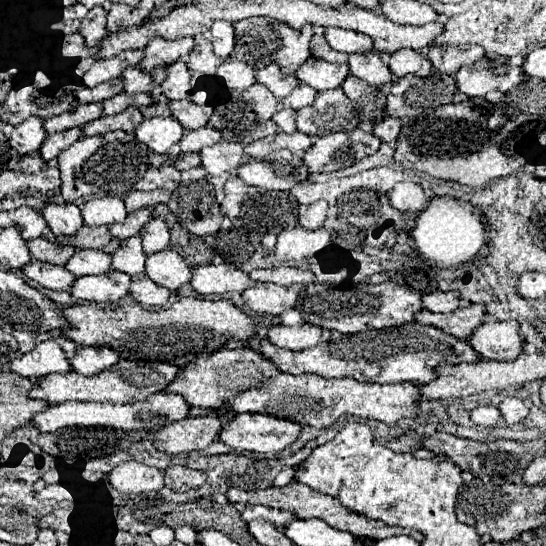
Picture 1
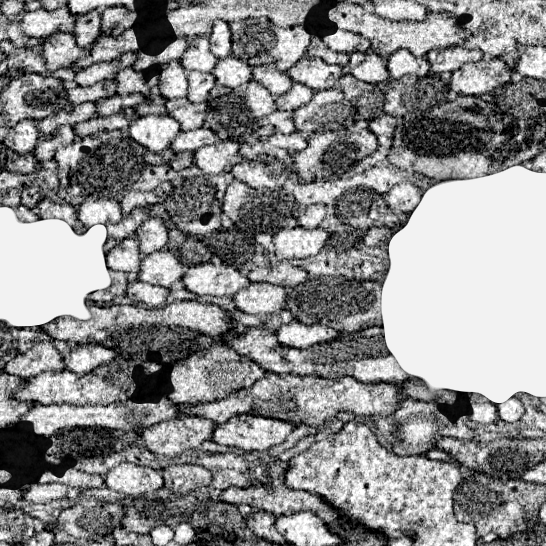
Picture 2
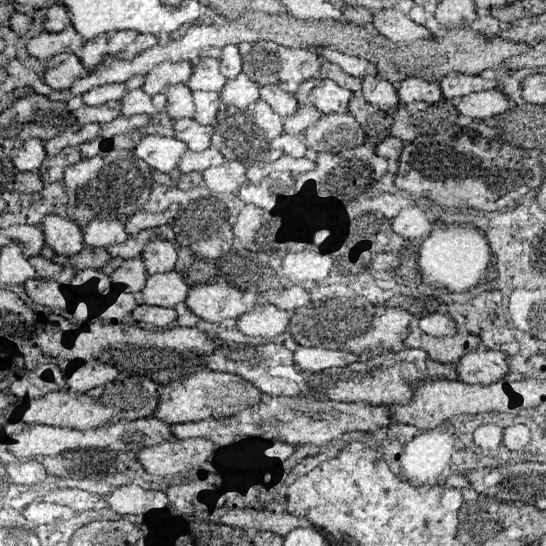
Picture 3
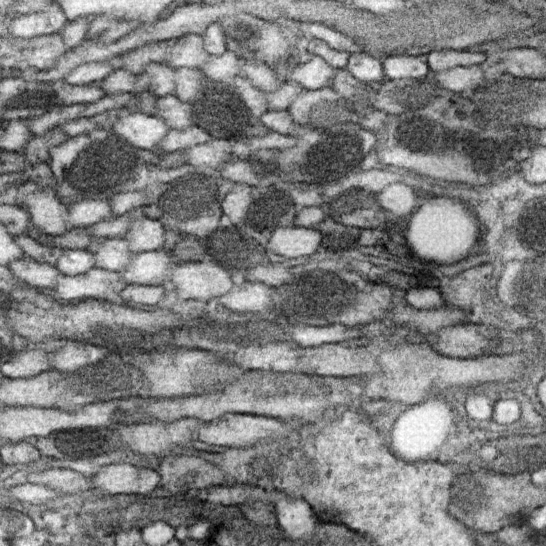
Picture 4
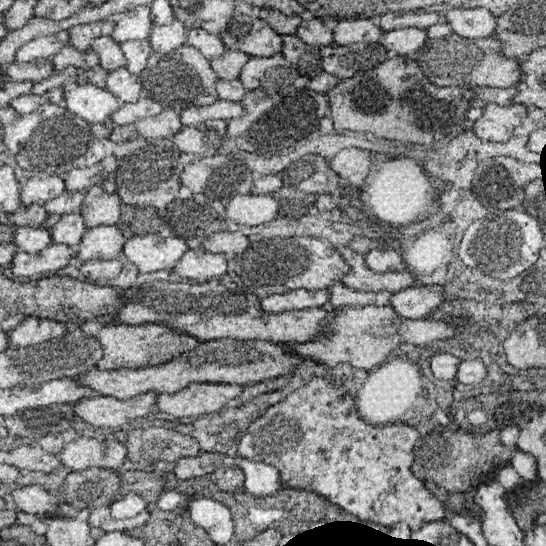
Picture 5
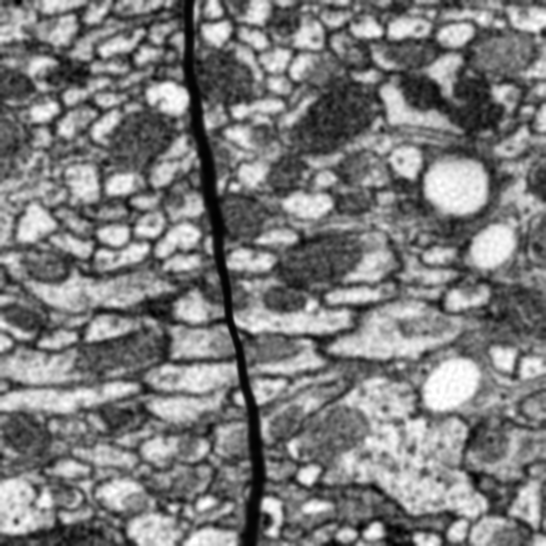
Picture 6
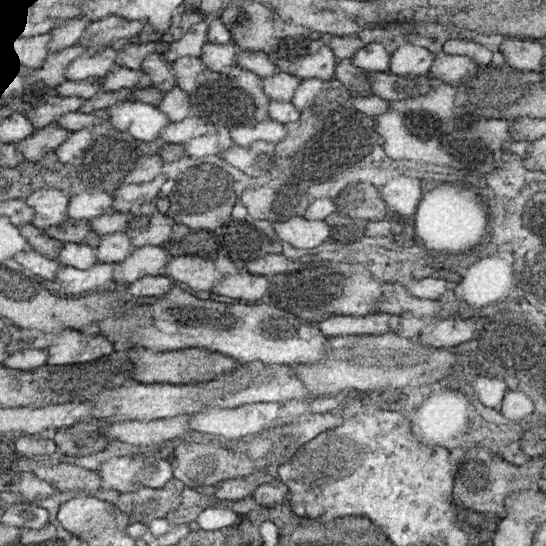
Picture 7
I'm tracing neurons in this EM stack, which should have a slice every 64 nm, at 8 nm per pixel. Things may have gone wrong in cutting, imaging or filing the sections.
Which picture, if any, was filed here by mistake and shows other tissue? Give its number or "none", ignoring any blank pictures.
none

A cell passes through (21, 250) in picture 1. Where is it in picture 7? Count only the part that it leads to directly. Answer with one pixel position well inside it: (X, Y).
(3, 241)

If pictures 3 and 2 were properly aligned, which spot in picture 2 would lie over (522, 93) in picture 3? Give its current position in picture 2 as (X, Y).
(509, 66)

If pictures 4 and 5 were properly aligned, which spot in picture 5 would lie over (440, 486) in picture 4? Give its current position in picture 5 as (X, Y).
(409, 448)

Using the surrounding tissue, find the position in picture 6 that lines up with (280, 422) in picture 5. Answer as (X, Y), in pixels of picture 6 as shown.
(335, 418)

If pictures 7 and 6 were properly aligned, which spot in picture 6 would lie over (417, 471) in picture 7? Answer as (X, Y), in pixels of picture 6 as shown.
(426, 439)

